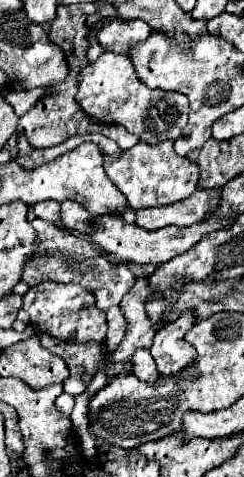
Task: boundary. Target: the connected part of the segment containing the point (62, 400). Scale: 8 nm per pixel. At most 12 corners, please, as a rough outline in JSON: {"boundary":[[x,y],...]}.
{"boundary":[[62,394],[56,408],[70,416],[74,408],[74,396]]}

